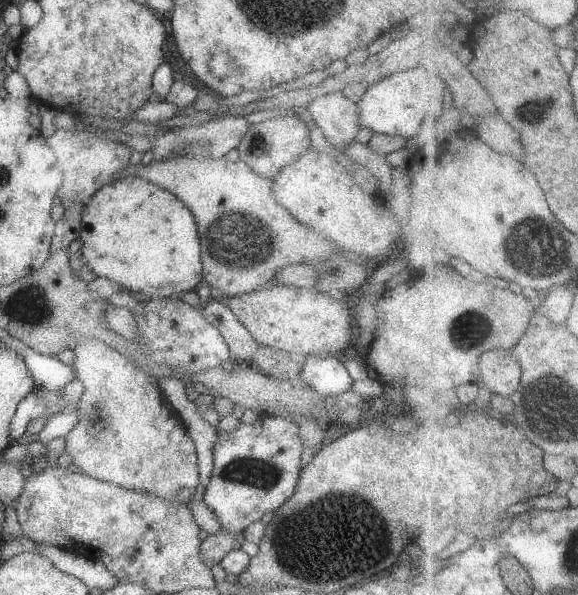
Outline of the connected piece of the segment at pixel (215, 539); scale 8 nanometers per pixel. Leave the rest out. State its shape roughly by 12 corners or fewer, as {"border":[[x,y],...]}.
{"border":[[219,528],[200,542],[207,567],[219,563],[229,550],[240,549],[242,532]]}

